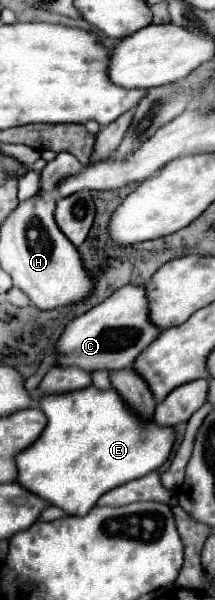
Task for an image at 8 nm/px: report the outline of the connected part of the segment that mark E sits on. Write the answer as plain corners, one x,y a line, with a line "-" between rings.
90,385
88,389
80,389
74,393
46,395
44,401
38,403
48,417
48,425
30,449
22,449
22,453
18,453
16,483
24,489
30,489
38,497
44,497
44,501
48,501
50,505
60,507
66,515
84,517
106,491
138,479
150,471
156,471
170,455
174,429
160,427
154,421
150,421
150,425
146,425
142,419
138,421
138,417
120,401
120,395
114,389
100,391

